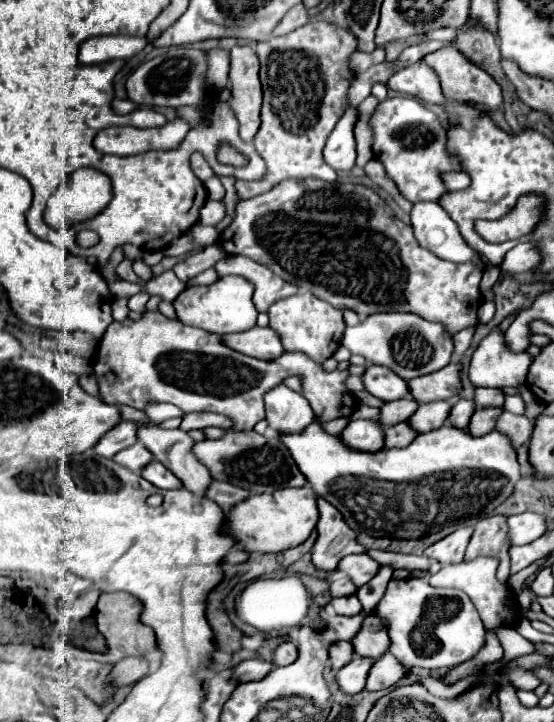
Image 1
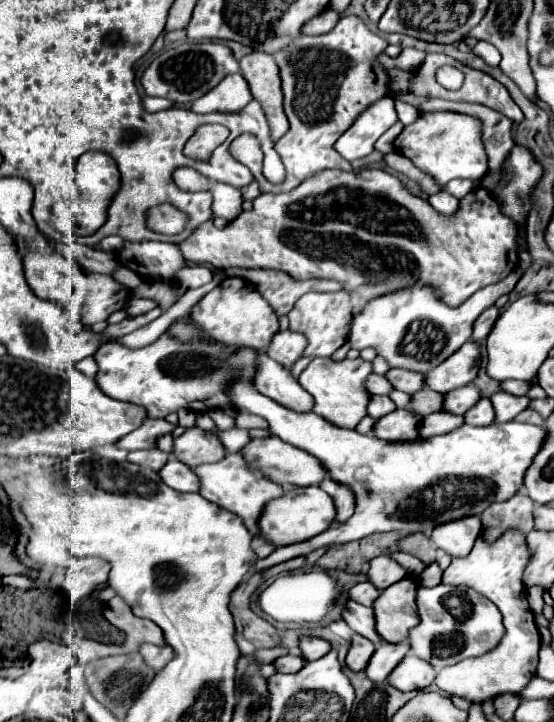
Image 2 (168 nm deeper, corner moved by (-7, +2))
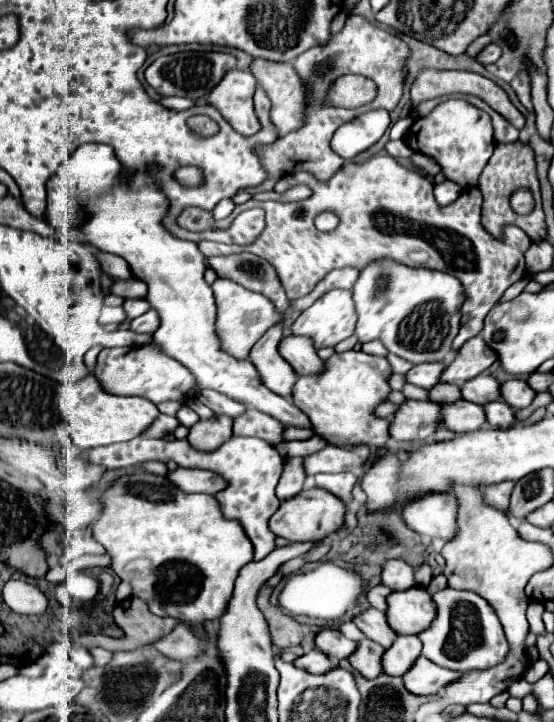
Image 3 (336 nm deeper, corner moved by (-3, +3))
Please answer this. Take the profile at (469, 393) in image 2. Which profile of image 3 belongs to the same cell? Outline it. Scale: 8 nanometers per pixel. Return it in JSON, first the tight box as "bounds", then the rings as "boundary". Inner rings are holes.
{"bounds":[461,372,501,406],"boundary":[[[487,372],[475,376],[475,380],[465,382],[461,386],[461,390],[463,390],[463,398],[465,400],[471,400],[471,402],[481,404],[481,406],[487,404],[487,402],[495,402],[495,400],[501,398],[499,382],[491,374],[487,374]]]}

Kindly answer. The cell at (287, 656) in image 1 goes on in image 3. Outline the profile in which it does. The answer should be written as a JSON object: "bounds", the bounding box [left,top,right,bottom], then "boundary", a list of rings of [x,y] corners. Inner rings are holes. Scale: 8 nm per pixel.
{"bounds":[315,628,357,660],"boundary":[[[325,628],[317,634],[315,638],[315,646],[323,652],[327,652],[329,656],[333,656],[335,660],[343,660],[343,658],[349,658],[351,652],[355,652],[357,648],[357,642],[345,638],[339,630],[331,630],[331,628]]]}

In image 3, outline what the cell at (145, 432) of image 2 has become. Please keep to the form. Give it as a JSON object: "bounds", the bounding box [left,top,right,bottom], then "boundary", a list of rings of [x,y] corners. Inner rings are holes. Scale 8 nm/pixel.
{"bounds":[145,414,179,438],"boundary":[[[161,414],[161,416],[151,424],[151,428],[147,428],[147,432],[145,432],[145,434],[153,436],[153,438],[163,438],[165,434],[171,434],[177,426],[179,426],[179,420],[177,420],[175,416]]]}

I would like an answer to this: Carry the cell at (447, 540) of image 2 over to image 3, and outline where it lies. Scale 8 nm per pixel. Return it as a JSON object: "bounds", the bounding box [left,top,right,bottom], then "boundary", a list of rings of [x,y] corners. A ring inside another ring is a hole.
{"bounds":[401,492,457,540],"boundary":[[[431,492],[431,496],[419,496],[419,500],[403,504],[401,516],[405,524],[421,536],[449,540],[457,530],[455,510],[457,502],[449,492]]]}

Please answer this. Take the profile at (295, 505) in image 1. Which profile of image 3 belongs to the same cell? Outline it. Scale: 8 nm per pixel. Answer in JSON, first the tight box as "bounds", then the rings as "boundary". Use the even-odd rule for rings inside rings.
{"bounds":[269,488,345,542],"boundary":[[[309,488],[301,490],[297,496],[281,502],[279,510],[271,516],[269,526],[277,536],[293,536],[287,538],[289,542],[319,542],[331,536],[335,530],[343,526],[345,520],[345,504],[337,496],[333,496],[327,490],[321,488]]]}

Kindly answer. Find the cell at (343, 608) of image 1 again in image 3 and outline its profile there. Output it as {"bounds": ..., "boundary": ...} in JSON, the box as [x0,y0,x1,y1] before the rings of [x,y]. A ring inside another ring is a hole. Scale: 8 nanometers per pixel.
{"bounds":[353,608,397,648],"boundary":[[[375,608],[361,612],[357,618],[353,618],[353,622],[369,640],[381,644],[383,648],[389,648],[393,644],[393,640],[397,638],[397,634],[391,632],[391,626],[387,624],[387,618],[383,616],[383,612],[379,612]]]}

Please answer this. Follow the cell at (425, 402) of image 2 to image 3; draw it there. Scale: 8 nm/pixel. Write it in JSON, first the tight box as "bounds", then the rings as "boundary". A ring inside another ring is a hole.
{"bounds":[431,382,461,404],"boundary":[[[439,382],[435,388],[431,388],[431,400],[439,404],[453,404],[455,400],[461,400],[461,384],[447,384]]]}

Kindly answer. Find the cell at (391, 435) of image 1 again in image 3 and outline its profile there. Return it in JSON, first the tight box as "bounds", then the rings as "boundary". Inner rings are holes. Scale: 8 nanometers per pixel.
{"bounds":[443,400,485,434],"boundary":[[[459,400],[451,406],[443,406],[443,428],[453,430],[457,434],[467,434],[473,430],[479,430],[485,424],[485,412],[483,406],[471,404],[467,400]]]}

